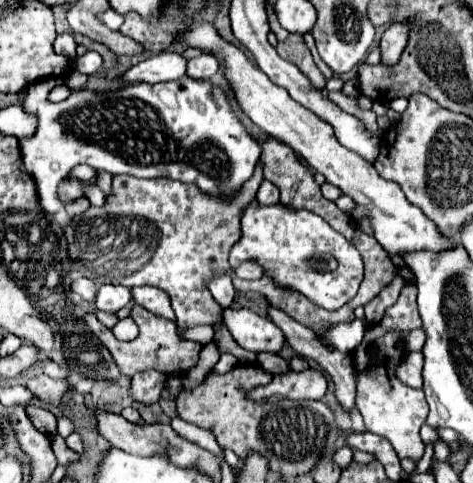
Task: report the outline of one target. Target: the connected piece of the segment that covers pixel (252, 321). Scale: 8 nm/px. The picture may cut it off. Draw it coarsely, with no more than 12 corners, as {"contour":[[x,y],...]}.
{"contour":[[223,309],[233,339],[247,351],[279,353],[283,331],[249,309]]}

